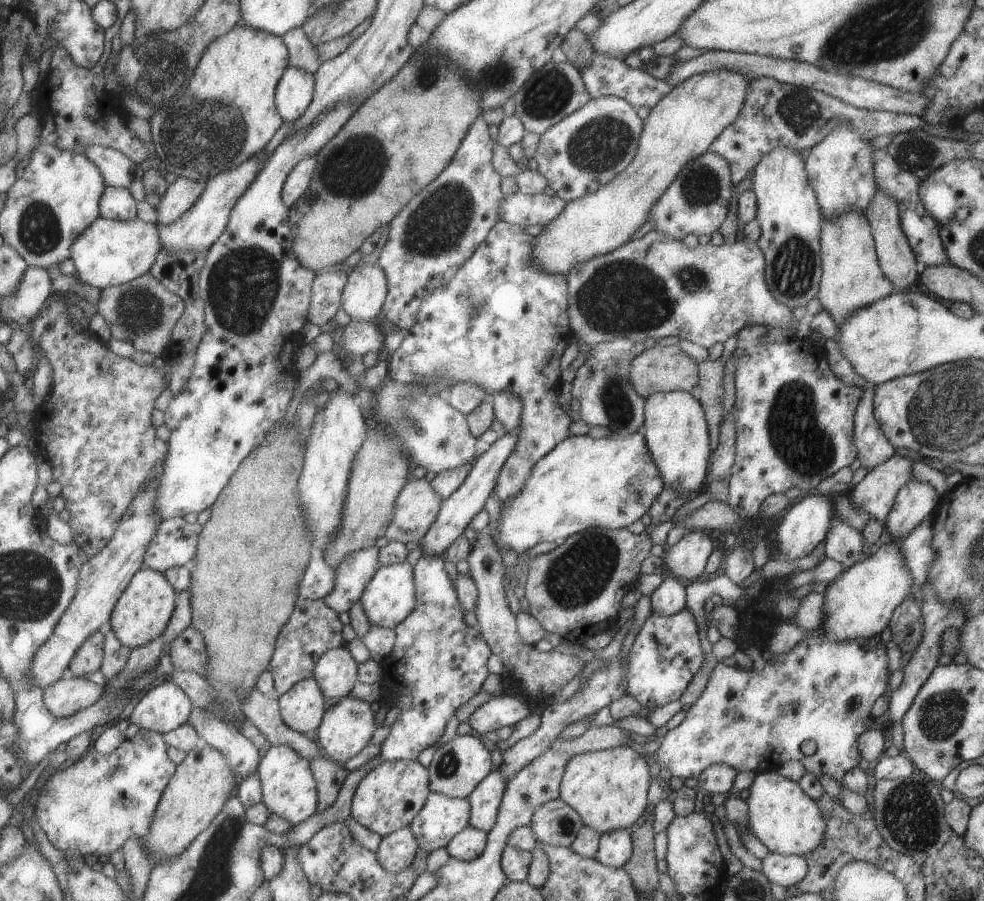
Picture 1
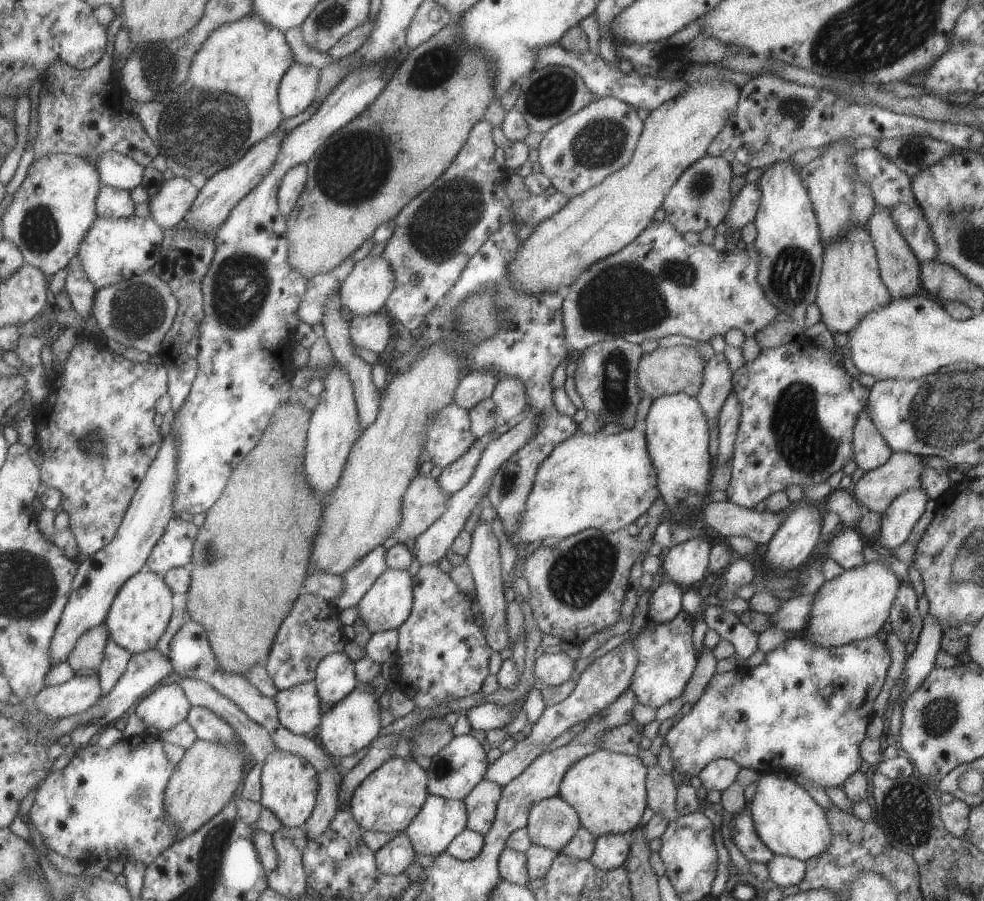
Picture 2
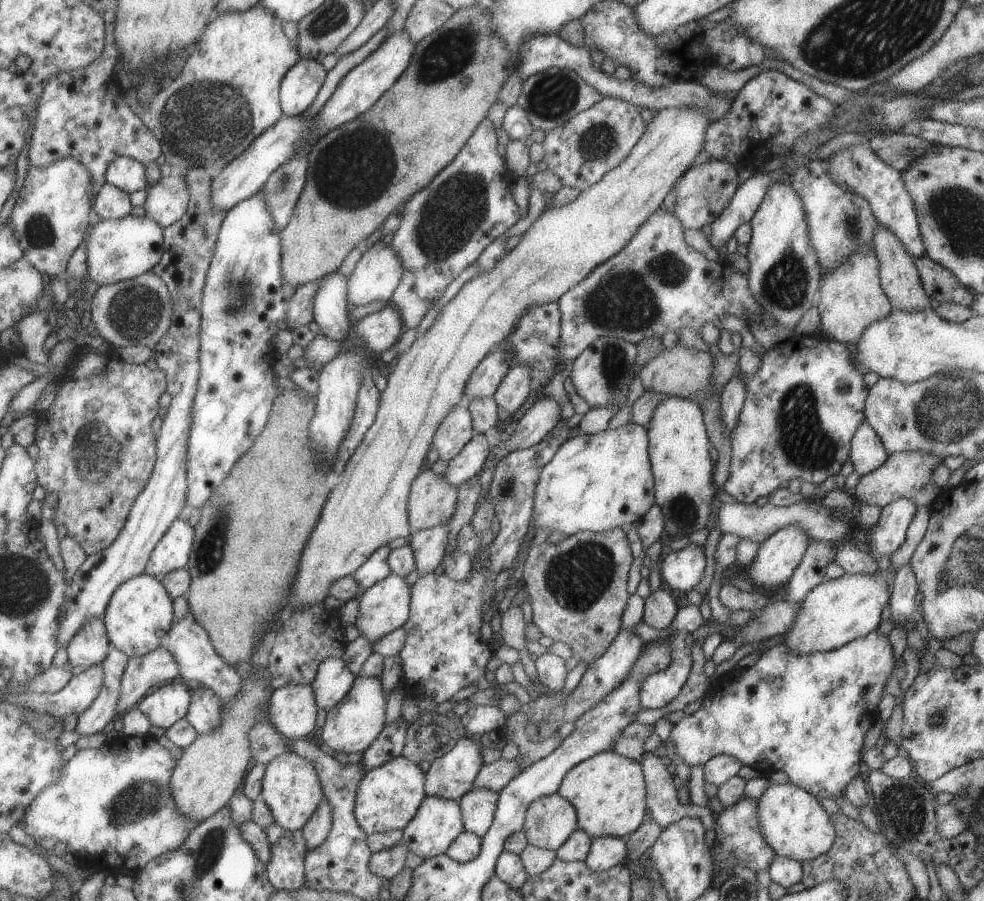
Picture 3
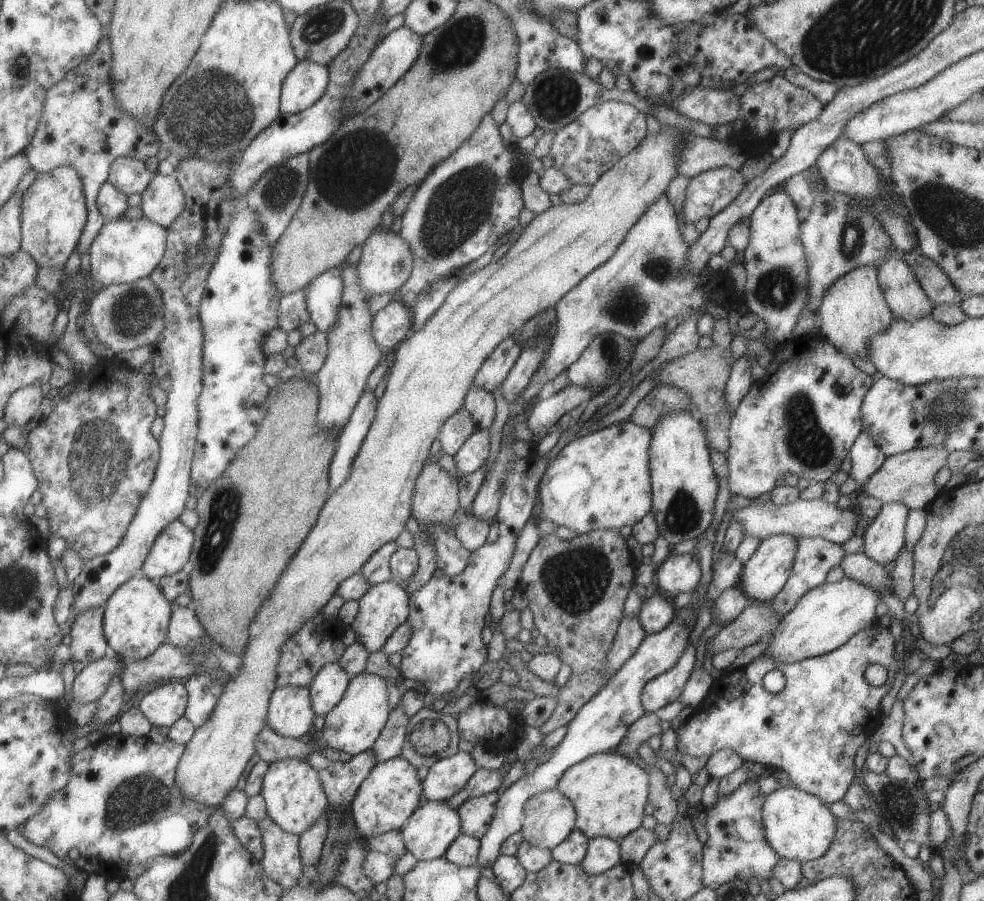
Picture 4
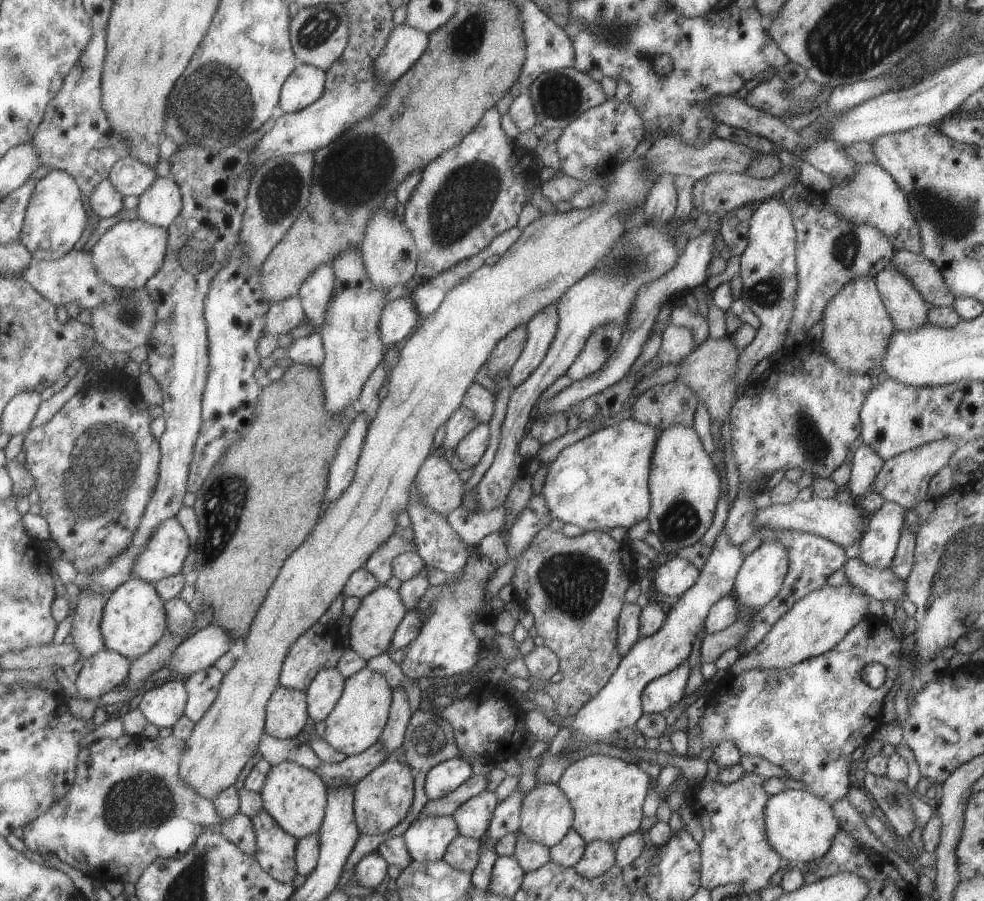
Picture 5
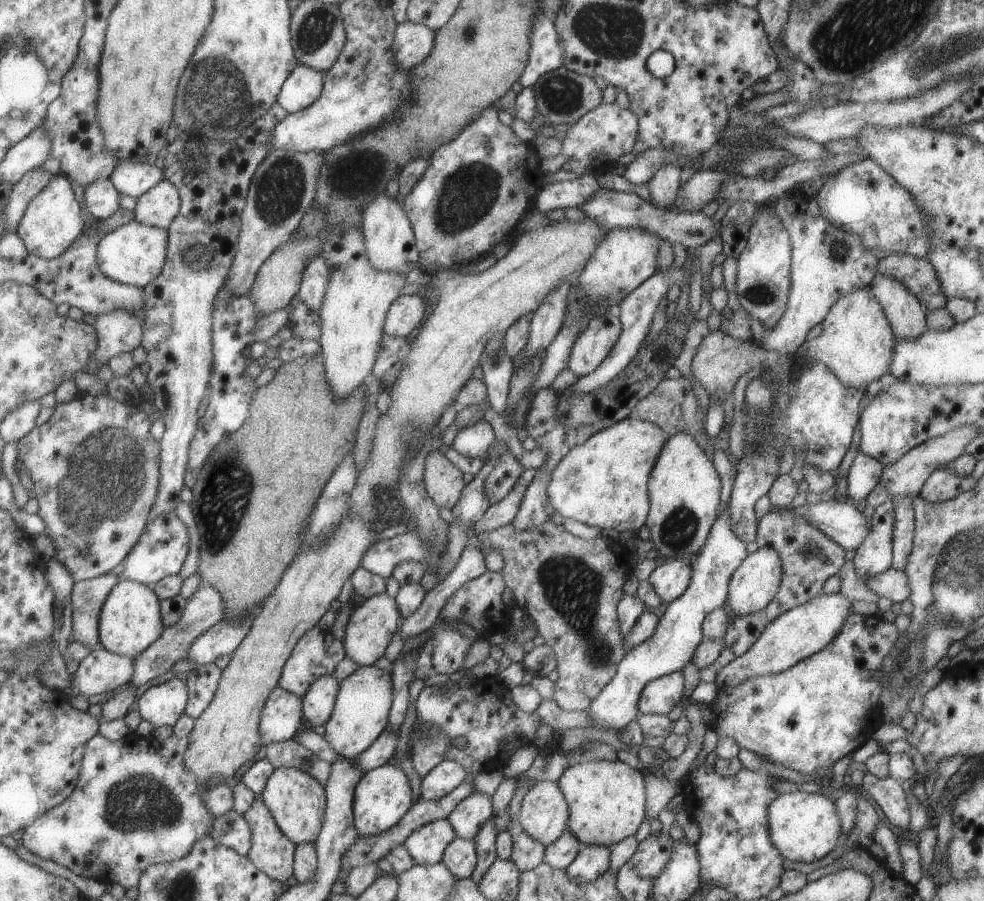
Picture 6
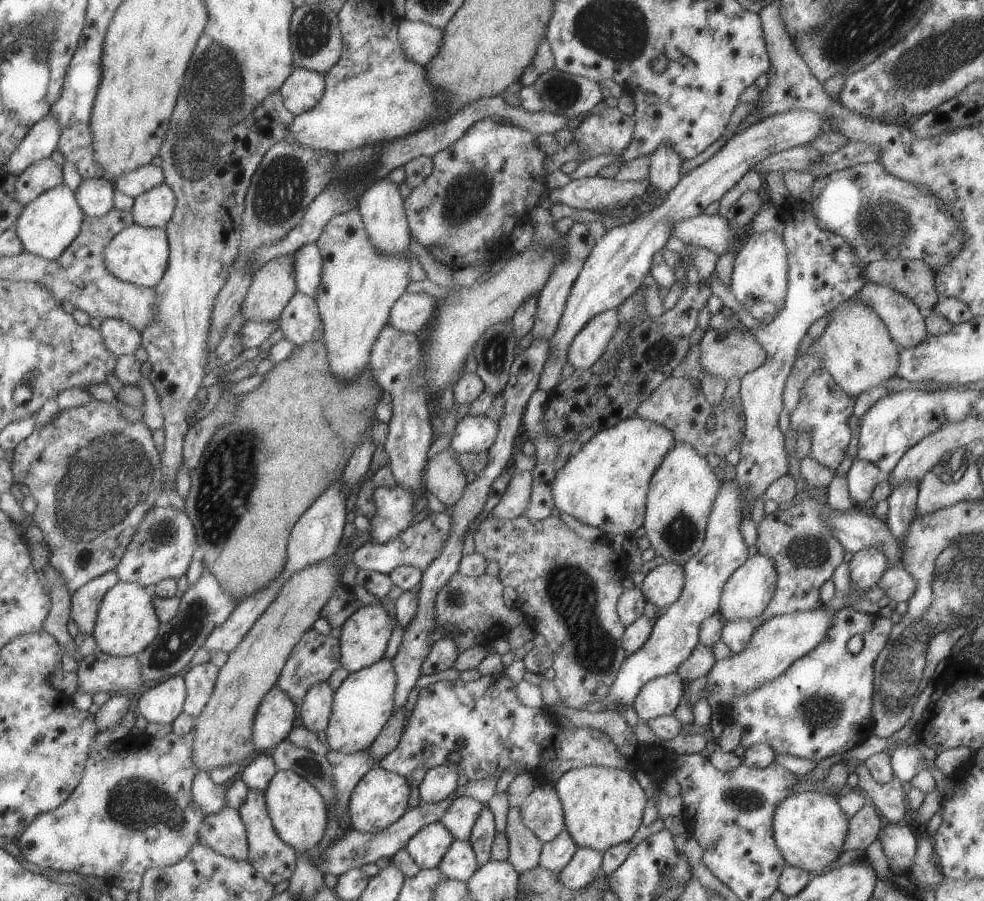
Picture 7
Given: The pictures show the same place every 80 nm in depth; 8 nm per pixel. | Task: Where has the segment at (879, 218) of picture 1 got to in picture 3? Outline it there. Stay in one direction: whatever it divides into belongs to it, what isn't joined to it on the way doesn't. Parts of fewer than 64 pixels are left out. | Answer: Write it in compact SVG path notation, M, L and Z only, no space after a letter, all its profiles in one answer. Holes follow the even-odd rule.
M878 224L873 237L874 253L878 260L878 277L892 309L898 311L920 311L933 309L936 304L923 290L917 269L913 266L913 257L905 252L903 245L888 229Z

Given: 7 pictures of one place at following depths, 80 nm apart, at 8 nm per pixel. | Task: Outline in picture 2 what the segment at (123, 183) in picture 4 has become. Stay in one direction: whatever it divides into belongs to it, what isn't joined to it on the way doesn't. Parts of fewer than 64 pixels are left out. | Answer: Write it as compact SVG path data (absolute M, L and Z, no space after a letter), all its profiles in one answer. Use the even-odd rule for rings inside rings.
M109 151L100 162L100 177L105 185L130 191L144 183L146 167L130 156Z

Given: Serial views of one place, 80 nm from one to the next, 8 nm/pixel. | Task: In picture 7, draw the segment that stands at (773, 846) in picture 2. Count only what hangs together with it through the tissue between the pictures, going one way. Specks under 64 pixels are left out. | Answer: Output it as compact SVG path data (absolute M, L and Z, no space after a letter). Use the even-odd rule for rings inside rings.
M802 792L791 794L774 809L774 839L787 865L808 873L821 873L840 855L848 831L848 818L833 795Z

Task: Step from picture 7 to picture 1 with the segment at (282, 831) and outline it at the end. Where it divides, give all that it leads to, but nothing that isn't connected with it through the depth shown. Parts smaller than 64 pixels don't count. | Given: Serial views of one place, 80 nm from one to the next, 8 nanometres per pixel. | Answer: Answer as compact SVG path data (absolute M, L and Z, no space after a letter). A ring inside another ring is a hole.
M271 745L258 762L256 770L262 792L260 802L269 813L283 817L294 827L316 812L316 782L310 762L303 755L285 745Z

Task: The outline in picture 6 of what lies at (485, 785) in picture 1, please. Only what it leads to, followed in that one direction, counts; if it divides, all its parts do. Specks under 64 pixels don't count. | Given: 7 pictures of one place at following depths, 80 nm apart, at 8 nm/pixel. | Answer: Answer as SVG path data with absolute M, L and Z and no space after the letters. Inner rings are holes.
M475 791L460 800L447 815L456 837L473 839L477 830L492 816L490 797Z

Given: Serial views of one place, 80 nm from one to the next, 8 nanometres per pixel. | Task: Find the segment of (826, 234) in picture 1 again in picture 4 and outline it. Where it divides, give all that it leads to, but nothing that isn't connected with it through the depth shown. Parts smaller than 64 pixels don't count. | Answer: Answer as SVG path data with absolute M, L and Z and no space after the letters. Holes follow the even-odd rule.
M859 267L844 274L825 291L817 310L821 316L818 336L850 359L867 358L869 339L885 331L894 321L879 288L877 271L873 267Z

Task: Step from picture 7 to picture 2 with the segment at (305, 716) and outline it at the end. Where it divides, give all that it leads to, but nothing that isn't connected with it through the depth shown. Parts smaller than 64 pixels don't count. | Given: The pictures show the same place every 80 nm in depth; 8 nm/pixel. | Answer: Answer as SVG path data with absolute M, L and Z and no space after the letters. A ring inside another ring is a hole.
M345 653L324 656L316 666L314 685L321 703L333 706L358 684L354 663Z

